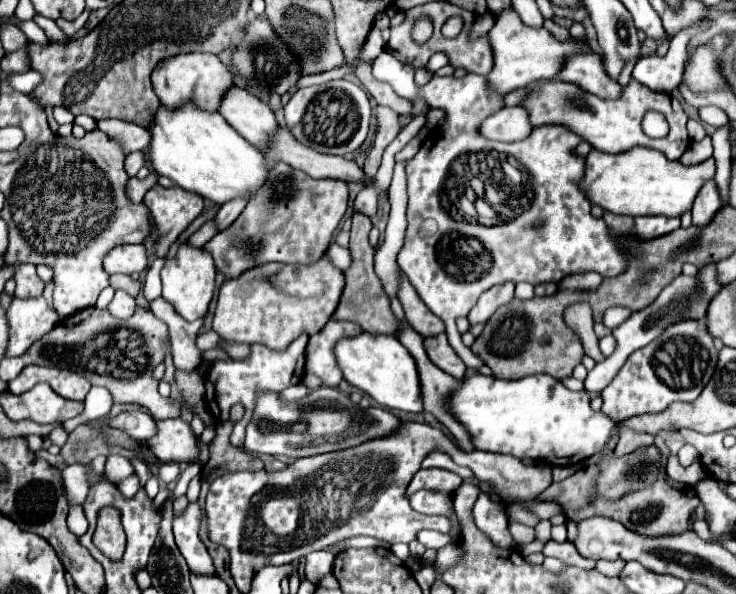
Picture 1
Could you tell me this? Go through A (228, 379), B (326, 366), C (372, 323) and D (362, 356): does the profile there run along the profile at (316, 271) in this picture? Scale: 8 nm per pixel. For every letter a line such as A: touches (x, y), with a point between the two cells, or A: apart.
A: touches (264, 345)
B: touches (323, 327)
C: touches (341, 293)
D: apart

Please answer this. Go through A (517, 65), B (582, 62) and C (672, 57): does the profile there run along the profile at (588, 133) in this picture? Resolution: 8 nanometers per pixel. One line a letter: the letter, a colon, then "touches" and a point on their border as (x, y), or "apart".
A: touches (541, 80)
B: touches (590, 91)
C: touches (649, 87)

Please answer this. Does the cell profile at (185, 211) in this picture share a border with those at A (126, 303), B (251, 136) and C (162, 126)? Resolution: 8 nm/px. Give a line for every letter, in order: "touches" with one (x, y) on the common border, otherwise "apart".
A: apart
B: apart
C: touches (189, 190)

